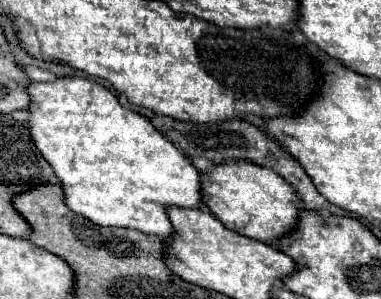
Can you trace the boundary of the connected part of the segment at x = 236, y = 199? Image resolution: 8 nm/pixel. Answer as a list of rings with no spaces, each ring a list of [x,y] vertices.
[[[226,160],[216,164],[210,172],[200,172],[200,194],[214,218],[248,238],[262,242],[276,240],[288,234],[298,222],[300,210],[294,206],[298,198],[296,192],[292,192],[272,168],[260,168],[248,160]]]

